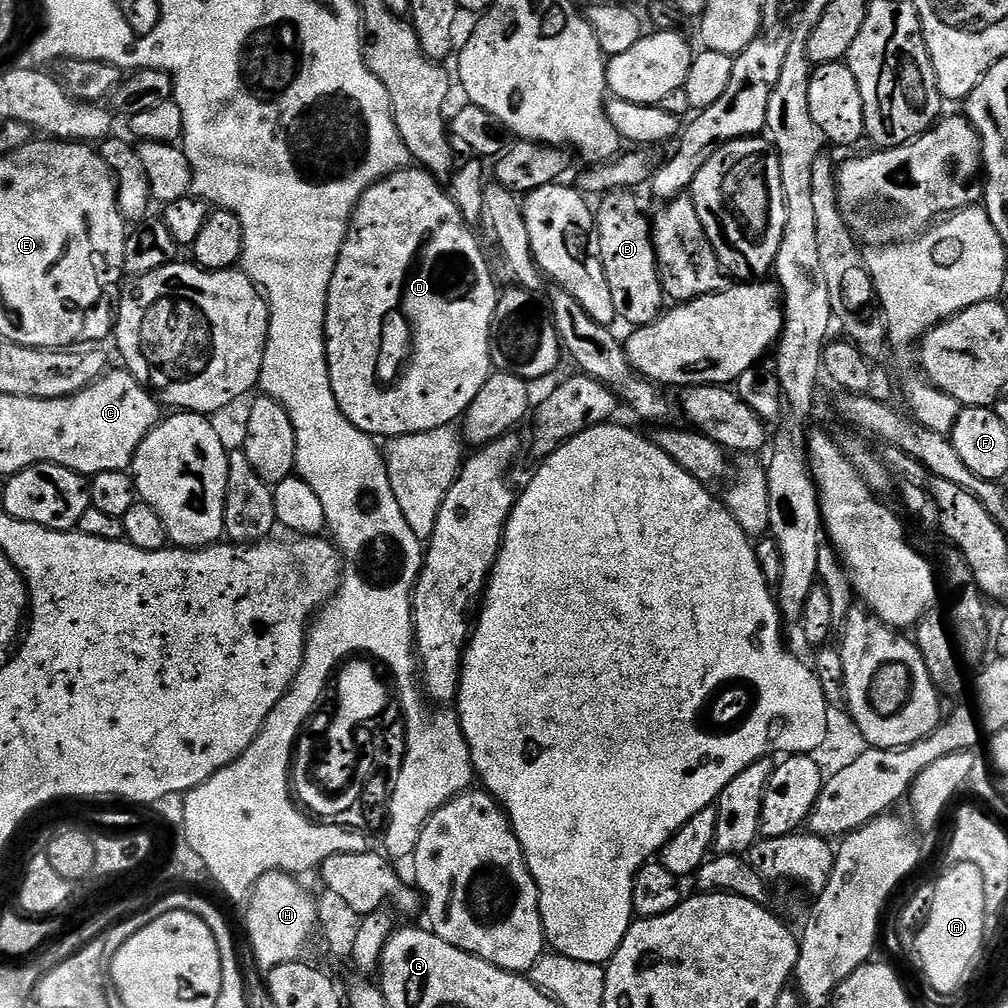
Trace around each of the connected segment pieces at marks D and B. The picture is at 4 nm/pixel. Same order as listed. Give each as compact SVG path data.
M420 166L401 168L399 172L382 178L377 184L365 190L362 198L356 203L352 221L348 224L344 245L334 266L334 274L330 278L326 298L324 345L328 355L328 373L334 398L338 398L338 406L342 414L346 414L346 418L350 418L350 422L354 422L354 426L358 426L358 430L362 430L368 436L389 438L422 434L426 431L438 430L440 427L455 425L468 411L474 398L478 398L478 390L482 390L482 386L492 375L494 371L492 322L496 318L498 287L496 288L496 280L492 277L492 268L488 265L488 260L484 257L484 252L471 231L475 232L458 210L458 206L454 206L451 196L442 187L441 181L431 171Z
M625 190L623 192L609 192L607 195L603 197L604 200L598 207L595 209L594 215L596 218L596 222L598 225L598 240L600 236L600 249L598 249L598 255L600 261L602 262L602 266L606 270L606 282L610 282L610 294L614 298L614 310L616 311L617 317L621 321L625 320L626 323L632 324L628 326L639 326L641 324L649 324L650 322L654 322L656 319L661 316L661 314L665 311L666 308L666 293L664 290L663 284L660 282L660 269L656 263L656 248L652 245L652 236L650 233L650 222L644 218L644 212L640 209L640 204L635 200L633 193L631 191Z

